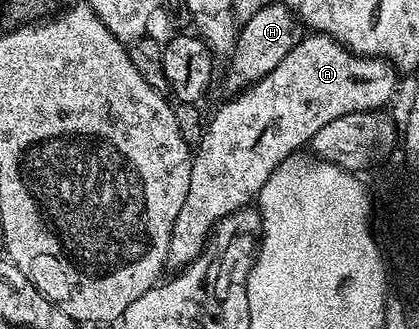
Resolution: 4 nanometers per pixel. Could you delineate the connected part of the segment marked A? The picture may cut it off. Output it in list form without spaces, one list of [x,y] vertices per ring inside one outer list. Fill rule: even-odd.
[[[311,32],[304,36],[281,60],[277,68],[247,89],[228,97],[228,102],[206,123],[203,138],[194,147],[189,172],[189,193],[177,220],[173,220],[172,235],[166,265],[185,268],[205,248],[211,230],[233,212],[244,209],[247,202],[256,197],[259,189],[273,176],[273,172],[287,158],[308,145],[314,134],[320,132],[339,116],[365,110],[382,109],[392,98],[397,88],[399,72],[394,65],[381,56],[362,55],[351,51],[330,34]]]

